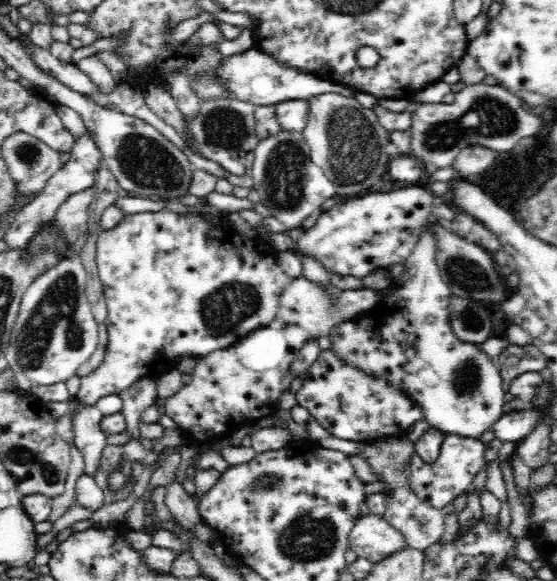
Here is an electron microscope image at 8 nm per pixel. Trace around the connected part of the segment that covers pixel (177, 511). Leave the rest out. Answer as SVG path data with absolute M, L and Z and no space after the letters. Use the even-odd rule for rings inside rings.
M173 481L165 487L165 505L169 508L172 518L177 521L184 530L193 530L195 524L202 521L198 512L198 504L194 503L192 495L177 481Z

